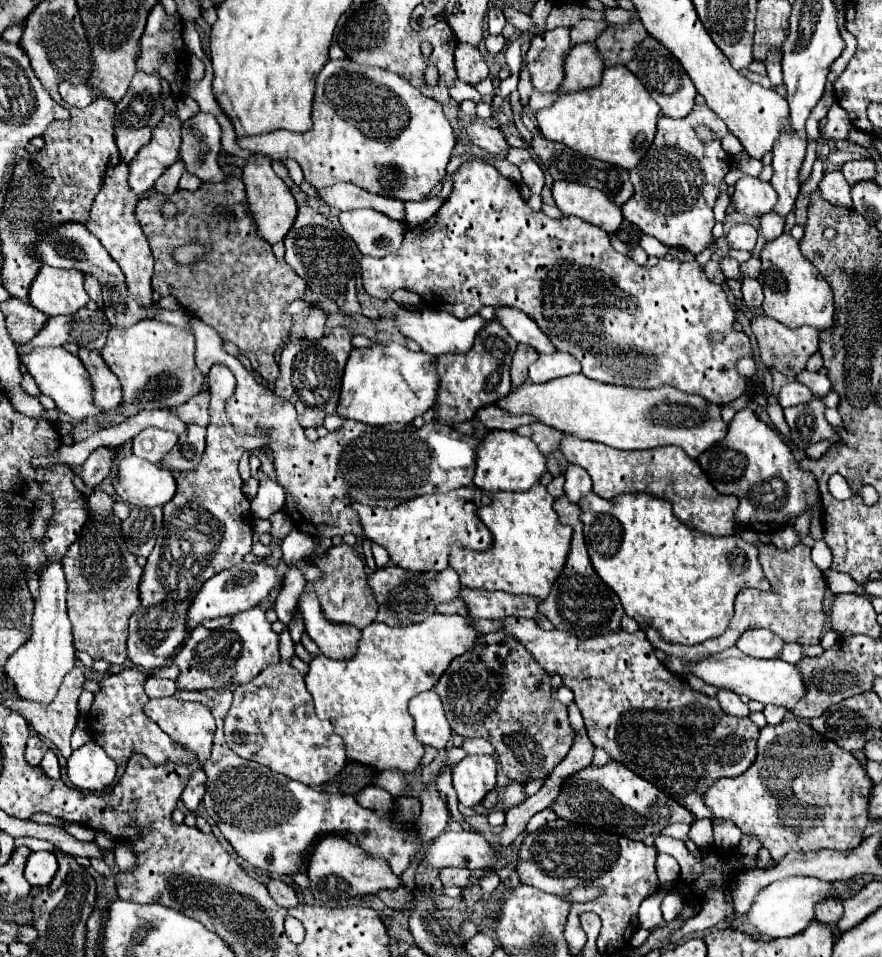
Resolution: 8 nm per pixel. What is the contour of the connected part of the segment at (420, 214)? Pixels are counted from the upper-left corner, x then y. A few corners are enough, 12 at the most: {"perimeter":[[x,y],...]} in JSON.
{"perimeter":[[410,200],[406,206],[406,224],[416,228],[438,212],[442,200]]}

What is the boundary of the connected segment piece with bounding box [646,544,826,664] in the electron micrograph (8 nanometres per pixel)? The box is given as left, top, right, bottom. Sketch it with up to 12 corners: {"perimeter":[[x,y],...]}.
{"perimeter":[[760,546],[770,590],[742,590],[722,636],[652,646],[688,660],[768,628],[784,642],[818,644],[826,580],[810,548]]}

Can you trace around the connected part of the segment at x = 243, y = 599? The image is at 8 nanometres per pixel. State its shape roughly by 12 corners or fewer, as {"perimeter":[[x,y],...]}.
{"perimeter":[[240,562],[204,584],[186,628],[250,610],[278,586],[276,568]]}

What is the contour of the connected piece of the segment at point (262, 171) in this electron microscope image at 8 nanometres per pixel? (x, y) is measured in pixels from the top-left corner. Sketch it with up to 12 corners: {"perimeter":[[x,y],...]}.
{"perimeter":[[266,156],[242,170],[258,234],[284,240],[298,208]]}

